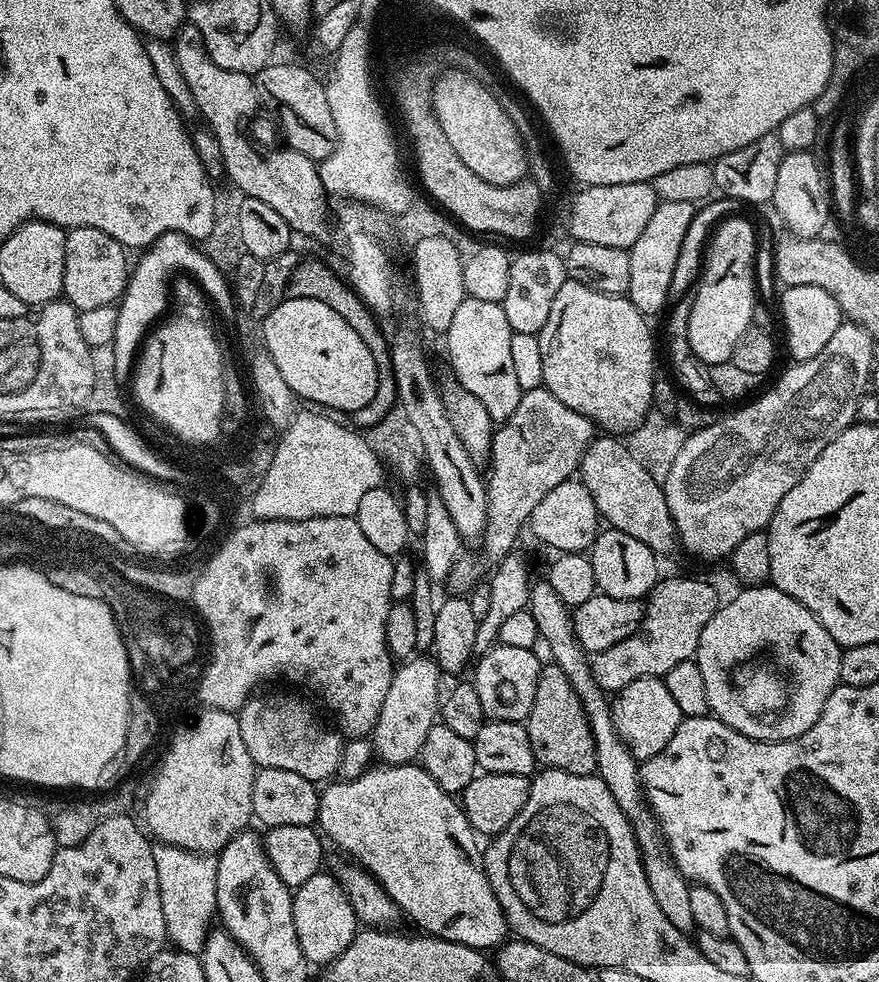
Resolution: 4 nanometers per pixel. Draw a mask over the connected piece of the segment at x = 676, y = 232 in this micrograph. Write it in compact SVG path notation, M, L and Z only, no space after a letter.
M659 201L654 214L650 214L650 222L646 222L642 234L638 234L638 242L631 246L628 253L630 286L626 295L632 305L646 317L655 317L655 312L663 313L669 303L668 291L672 288L672 279L675 278L676 267L680 264L680 251L688 240L688 231L692 228L692 219L695 218L696 211L697 205L690 202Z

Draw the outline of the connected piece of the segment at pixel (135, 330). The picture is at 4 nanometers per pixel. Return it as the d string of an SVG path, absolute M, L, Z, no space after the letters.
M167 231L149 245L141 253L142 258L138 264L133 265L128 277L128 284L124 288L116 312L114 338L110 345L112 352L112 366L115 378L125 382L131 377L139 350L143 345L144 337L151 331L153 324L166 308L170 300L171 282L176 275L187 274L195 279L201 286L213 307L218 308L221 316L232 322L238 313L238 305L229 279L224 278L218 264L206 255L187 236L177 231Z

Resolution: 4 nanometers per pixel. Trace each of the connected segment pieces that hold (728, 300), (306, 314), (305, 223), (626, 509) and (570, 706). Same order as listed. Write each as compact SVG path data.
M732 216L724 220L716 228L712 236L712 245L708 248L708 257L704 260L704 273L700 281L694 285L696 297L694 306L690 310L690 350L703 364L727 364L734 354L734 346L738 346L738 338L746 334L746 330L753 327L752 315L756 312L756 276L752 273L752 263L756 260L756 232L748 220L740 216Z
M297 296L285 298L263 320L262 335L279 373L301 401L353 412L362 410L374 398L374 390L378 390L374 354L370 354L354 326L342 314L330 310L326 302Z
M186 22L176 29L176 35L170 47L176 53L178 70L182 78L186 78L186 86L190 86L190 94L194 94L196 111L202 117L209 132L216 135L218 150L222 150L224 176L232 179L237 193L258 198L258 202L266 202L273 210L278 210L282 218L292 227L293 233L304 236L320 236L324 227L330 224L329 193L322 186L322 178L317 161L306 158L298 150L287 146L281 148L259 148L252 144L250 137L244 133L248 124L248 116L258 109L255 79L246 74L238 74L238 70L222 70L206 54L202 34L198 34L198 26Z
M612 434L597 435L580 460L578 476L594 498L596 511L611 528L637 538L657 557L664 558L678 548L678 533L670 506L666 506L661 481L656 480L635 457L633 449Z
M548 662L540 669L538 690L534 690L534 706L530 706L526 727L537 765L566 770L566 774L591 776L596 772L596 743L588 715L582 710L578 694L574 694L574 686L570 686L570 678L556 664Z

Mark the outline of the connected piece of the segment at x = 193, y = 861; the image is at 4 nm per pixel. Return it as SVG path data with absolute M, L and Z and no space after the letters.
M159 842L153 845L152 853L157 867L167 941L179 952L201 955L210 931L210 920L216 913L217 859L209 853L187 851Z

